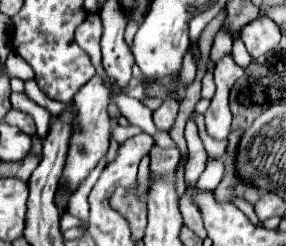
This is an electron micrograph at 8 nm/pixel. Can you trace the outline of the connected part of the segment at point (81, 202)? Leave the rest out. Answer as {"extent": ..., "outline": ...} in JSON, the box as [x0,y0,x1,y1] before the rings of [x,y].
{"extent":[67,160,105,230],"outline":[[[105,160],[99,162],[97,168],[93,168],[93,172],[89,174],[87,184],[81,184],[81,186],[75,190],[75,194],[71,196],[71,200],[69,200],[69,206],[73,206],[73,208],[69,208],[67,212],[73,214],[73,216],[77,216],[77,218],[83,222],[83,224],[79,226],[81,230],[87,230],[87,216],[89,216],[89,202],[87,202],[87,196],[89,196],[93,184],[97,182],[97,178],[99,178],[103,166],[105,166]]]}

